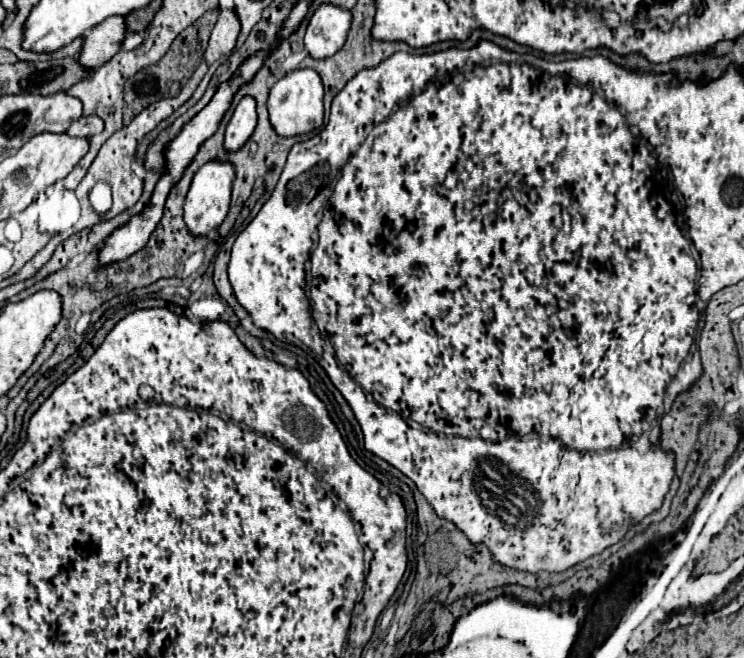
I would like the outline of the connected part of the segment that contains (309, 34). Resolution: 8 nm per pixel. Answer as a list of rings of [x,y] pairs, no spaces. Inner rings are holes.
[[[322,4],[308,22],[304,46],[316,60],[334,56],[346,42],[350,28],[350,12],[332,4]]]

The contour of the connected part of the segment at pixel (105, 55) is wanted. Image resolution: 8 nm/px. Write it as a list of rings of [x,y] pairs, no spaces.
[[[110,16],[108,20],[104,20],[104,24],[90,28],[88,36],[84,36],[80,64],[90,70],[106,64],[122,48],[124,36],[126,36],[124,16]]]

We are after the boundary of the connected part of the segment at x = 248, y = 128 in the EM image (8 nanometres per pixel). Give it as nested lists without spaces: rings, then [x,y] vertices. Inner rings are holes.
[[[246,96],[236,106],[234,116],[228,122],[228,126],[226,126],[224,148],[228,152],[240,150],[246,144],[246,140],[250,140],[254,128],[256,128],[256,102],[250,96]]]

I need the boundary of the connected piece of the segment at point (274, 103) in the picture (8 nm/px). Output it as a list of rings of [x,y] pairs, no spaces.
[[[294,70],[280,78],[272,88],[268,96],[268,112],[270,112],[270,124],[276,130],[278,136],[296,136],[296,134],[308,134],[322,126],[324,120],[324,106],[322,106],[324,88],[320,82],[320,76],[314,70]]]

